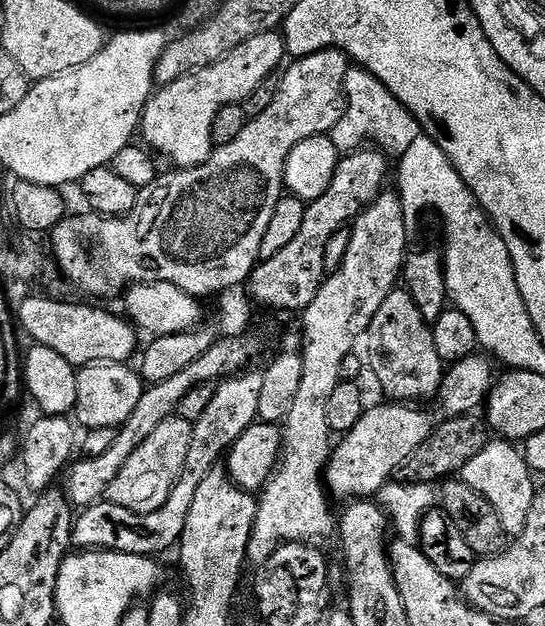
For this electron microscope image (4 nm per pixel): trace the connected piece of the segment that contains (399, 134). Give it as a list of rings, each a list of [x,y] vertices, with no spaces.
[[[352,68],[346,74],[346,111],[344,116],[340,116],[336,128],[330,130],[329,137],[338,149],[339,155],[353,154],[355,150],[371,146],[397,160],[404,156],[404,152],[408,152],[408,147],[415,140],[423,137],[423,132],[422,126],[414,119],[412,112],[408,112],[408,108],[404,108],[400,100],[396,100],[396,96],[392,96],[392,92],[388,92],[388,88],[380,84],[380,80],[376,80],[376,76],[372,76],[364,69]]]

